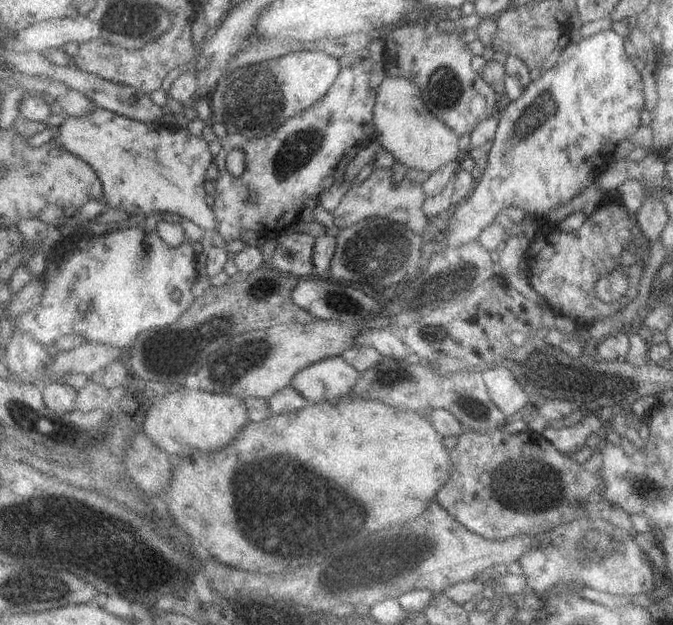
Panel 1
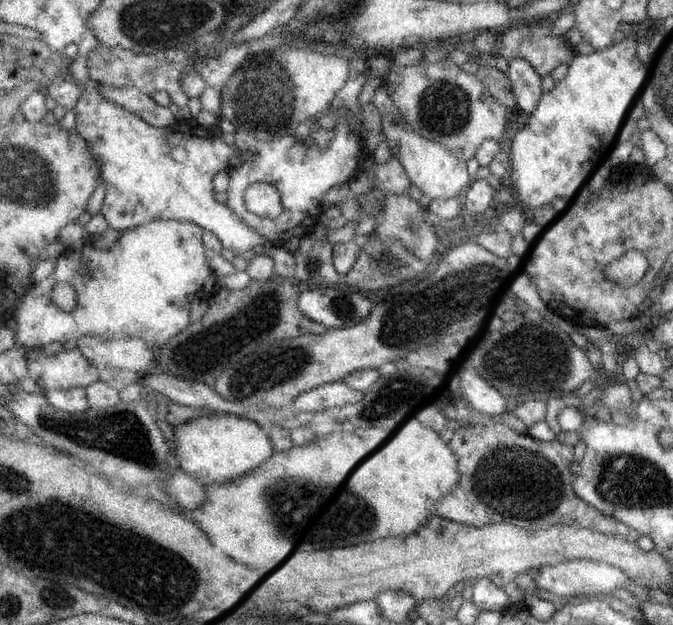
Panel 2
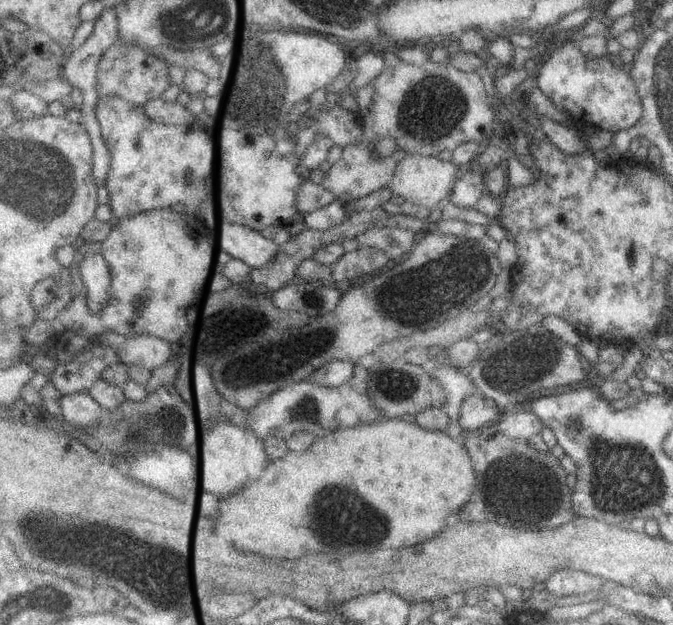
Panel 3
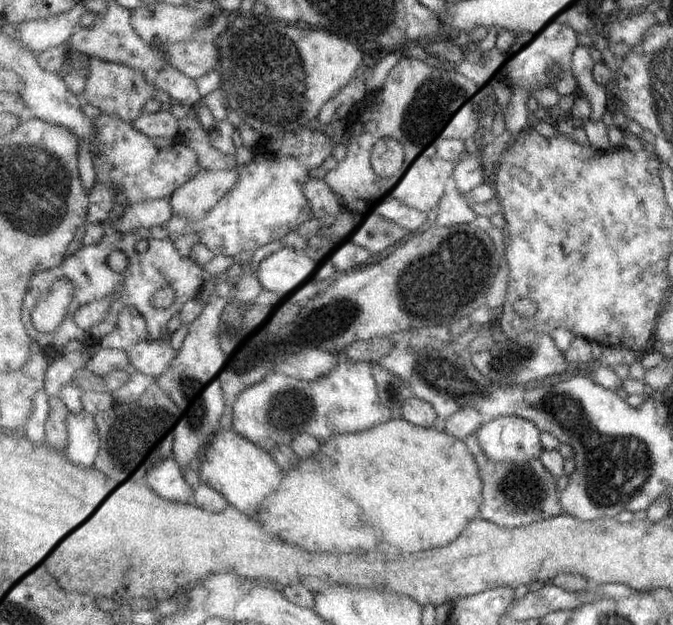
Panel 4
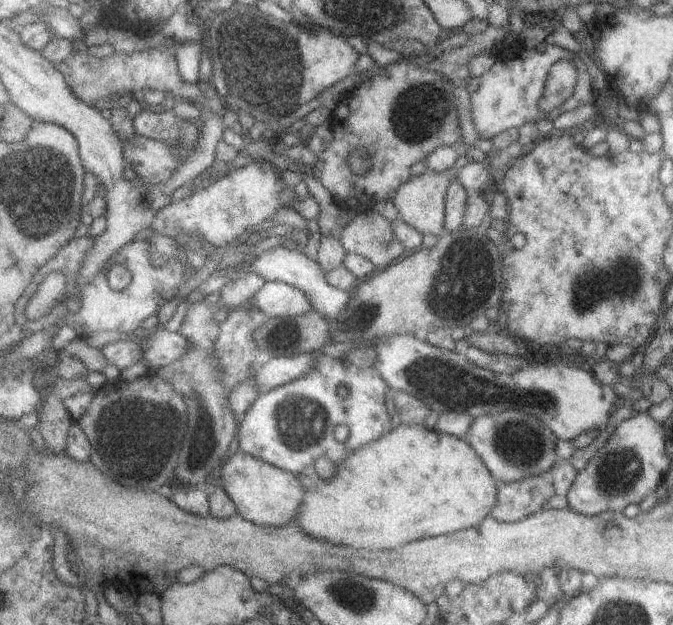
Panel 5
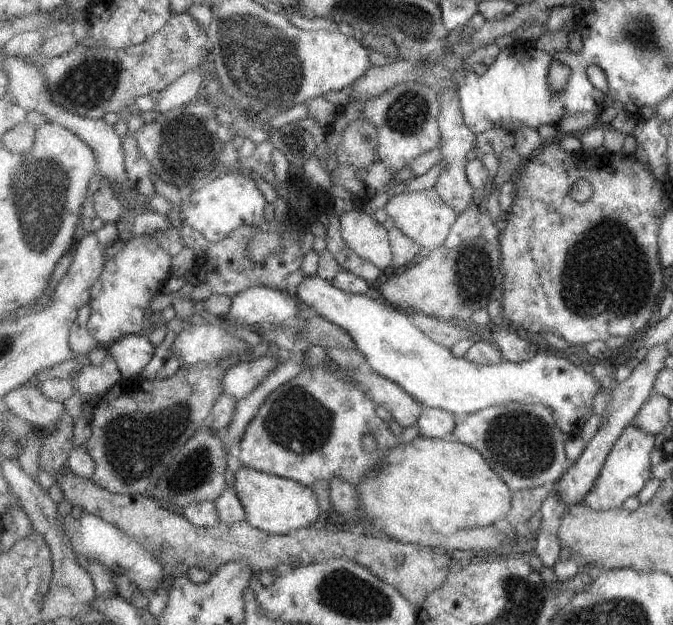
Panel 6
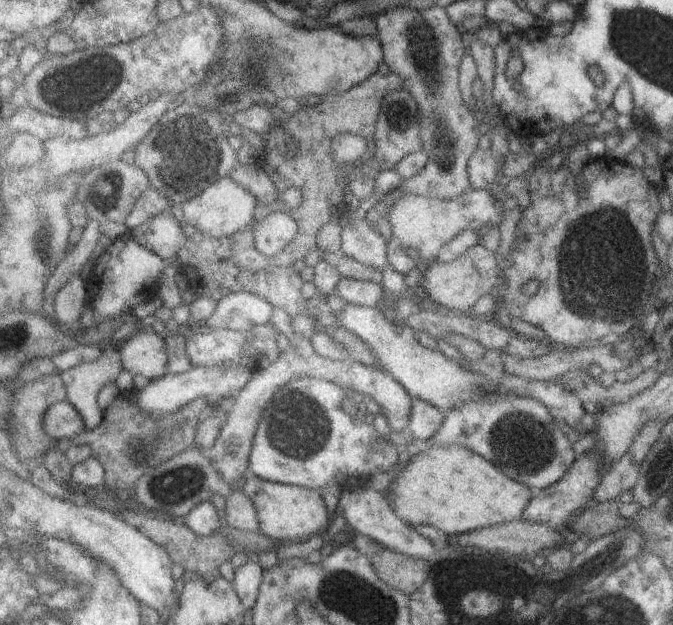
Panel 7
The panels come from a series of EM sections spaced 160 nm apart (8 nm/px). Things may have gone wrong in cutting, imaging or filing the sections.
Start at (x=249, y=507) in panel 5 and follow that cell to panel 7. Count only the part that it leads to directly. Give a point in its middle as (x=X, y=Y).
(x=288, y=514)

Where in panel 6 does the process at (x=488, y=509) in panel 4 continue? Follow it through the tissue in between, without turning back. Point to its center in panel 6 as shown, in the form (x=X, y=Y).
(x=525, y=504)

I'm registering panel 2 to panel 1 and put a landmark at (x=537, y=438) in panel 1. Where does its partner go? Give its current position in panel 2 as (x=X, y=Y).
(x=524, y=433)

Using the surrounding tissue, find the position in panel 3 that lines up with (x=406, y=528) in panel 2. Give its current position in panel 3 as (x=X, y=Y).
(x=406, y=533)

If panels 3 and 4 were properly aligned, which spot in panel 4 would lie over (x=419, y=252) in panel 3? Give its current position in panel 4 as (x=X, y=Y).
(x=419, y=243)

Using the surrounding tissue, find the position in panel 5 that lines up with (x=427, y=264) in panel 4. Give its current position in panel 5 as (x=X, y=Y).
(x=431, y=272)

